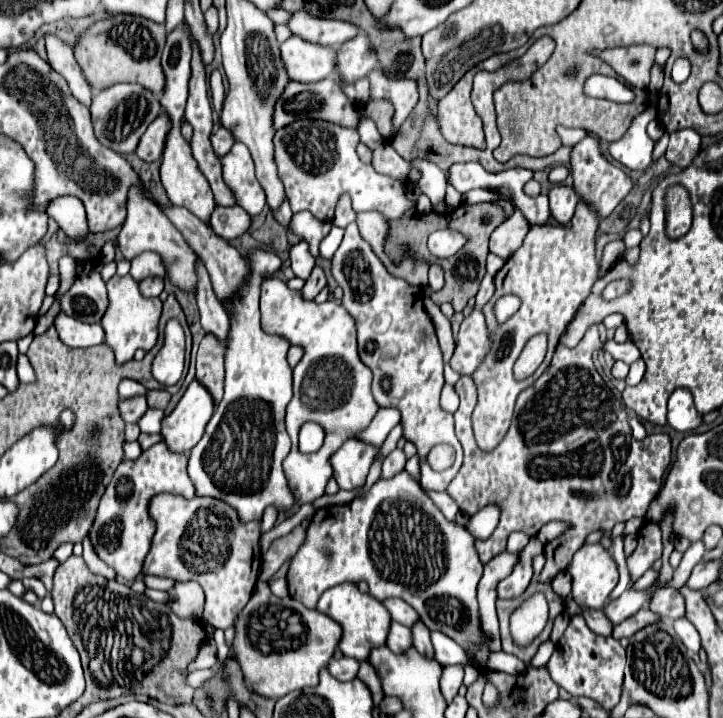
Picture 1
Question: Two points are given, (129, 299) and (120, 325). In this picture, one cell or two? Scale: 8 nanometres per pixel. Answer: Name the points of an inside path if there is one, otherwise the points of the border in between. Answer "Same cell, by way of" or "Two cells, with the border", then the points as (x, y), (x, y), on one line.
Same cell, by way of (126, 312)

